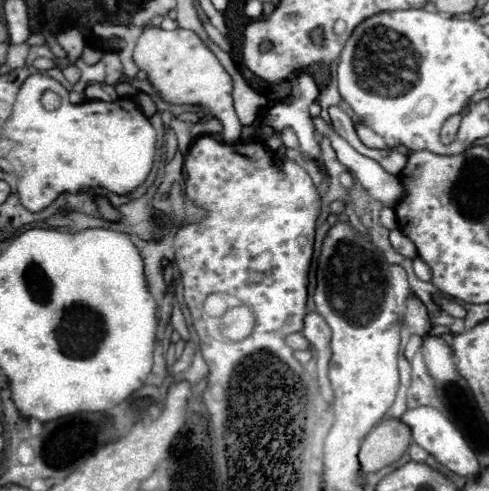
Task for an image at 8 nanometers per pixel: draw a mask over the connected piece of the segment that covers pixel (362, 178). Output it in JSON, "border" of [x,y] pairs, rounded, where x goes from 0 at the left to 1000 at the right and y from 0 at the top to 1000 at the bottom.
{"border":[[[679,259],[667,267],[667,275],[675,279],[695,332],[740,373],[740,381],[769,409],[789,422],[806,422],[826,401],[826,381],[810,356],[785,348],[785,340],[777,340],[777,332],[769,332],[765,324],[736,316],[699,279],[691,279]]]}

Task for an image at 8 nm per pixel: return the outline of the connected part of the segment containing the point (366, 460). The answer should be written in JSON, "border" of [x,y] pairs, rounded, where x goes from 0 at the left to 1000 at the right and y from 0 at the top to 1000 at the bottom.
{"border":[[[785,853],[740,902],[736,943],[744,967],[810,943],[830,923],[838,898],[843,882],[834,866],[826,866],[818,853]]]}

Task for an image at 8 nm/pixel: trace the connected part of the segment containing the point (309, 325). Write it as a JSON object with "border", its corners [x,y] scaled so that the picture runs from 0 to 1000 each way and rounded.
{"border":[[[630,637],[622,650],[622,686],[634,695],[634,703],[646,711],[650,727],[650,776],[658,788],[658,804],[667,817],[679,817],[679,792],[671,776],[671,735],[679,727],[679,715],[671,707],[679,690],[679,674],[671,674],[671,658],[650,637]]]}

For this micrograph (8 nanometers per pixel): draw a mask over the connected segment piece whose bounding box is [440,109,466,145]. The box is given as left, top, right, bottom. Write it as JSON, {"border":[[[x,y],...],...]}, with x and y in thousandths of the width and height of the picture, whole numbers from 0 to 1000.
{"border":[[[949,222],[945,230],[937,230],[937,234],[924,234],[924,238],[908,251],[904,271],[900,271],[900,283],[904,283],[904,291],[908,291],[908,295],[916,295],[916,291],[924,291],[924,287],[928,287],[933,267],[937,267],[937,259],[941,259],[941,242],[949,238],[949,230],[953,230],[953,222]]]}

